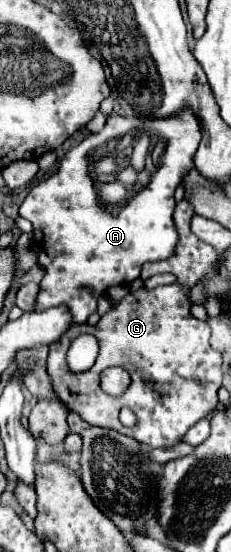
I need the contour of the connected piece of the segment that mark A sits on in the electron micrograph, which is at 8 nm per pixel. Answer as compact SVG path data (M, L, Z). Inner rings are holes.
M184 109L182 113L168 117L164 121L146 121L146 119L136 119L136 117L118 117L110 115L106 121L106 127L96 133L89 135L76 147L72 147L64 159L60 161L58 173L48 177L46 181L34 185L26 199L20 205L20 217L28 219L34 227L34 249L38 253L38 263L44 267L46 275L40 283L40 295L36 301L36 311L56 307L56 305L68 305L72 311L74 323L86 323L88 315L96 313L96 295L104 293L110 285L130 285L134 279L140 277L140 267L148 261L160 261L168 259L174 253L174 247L178 243L178 233L174 227L174 191L182 177L188 173L188 169L194 167L192 157L198 149L200 143L200 125L198 119L192 115L190 109ZM134 129L144 129L154 135L162 135L166 141L164 153L162 153L162 165L158 171L150 177L150 183L140 189L130 201L122 205L108 205L100 199L90 169L88 169L88 157L92 151L96 151L100 145L106 145L108 141L122 139L126 133Z

